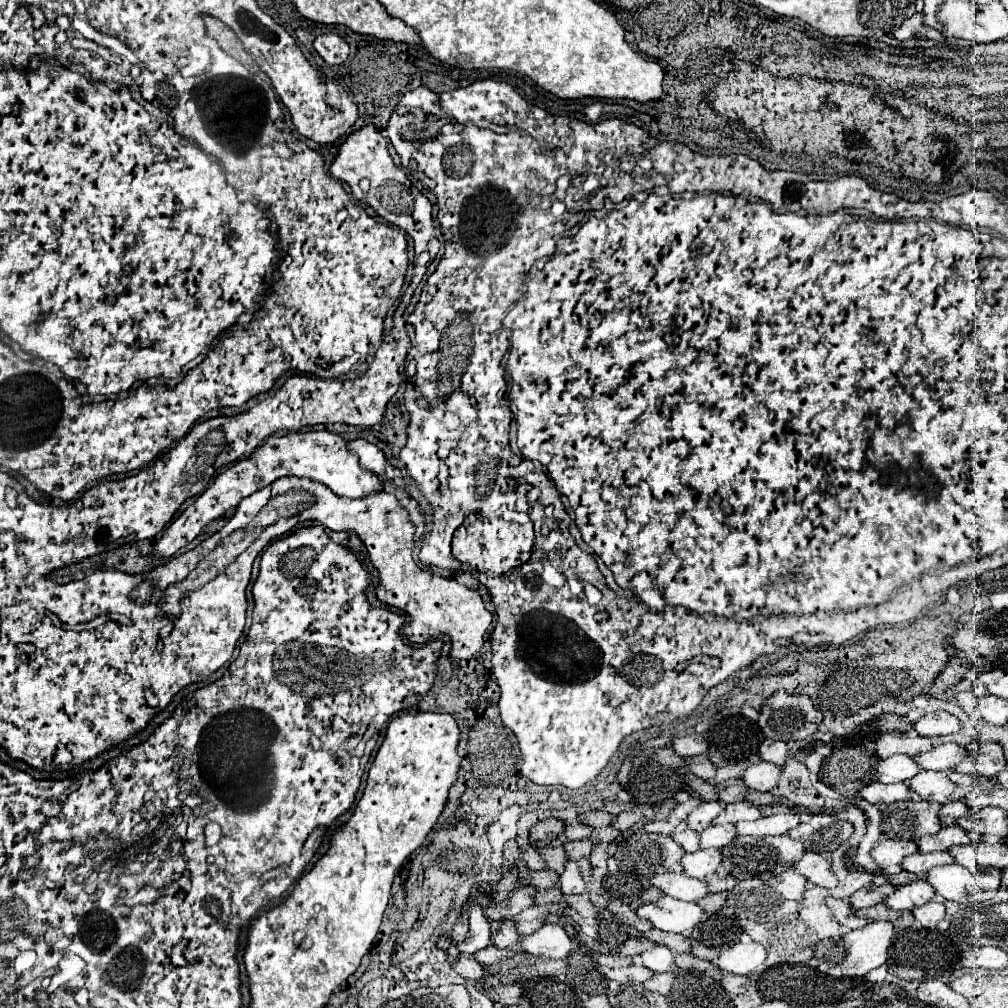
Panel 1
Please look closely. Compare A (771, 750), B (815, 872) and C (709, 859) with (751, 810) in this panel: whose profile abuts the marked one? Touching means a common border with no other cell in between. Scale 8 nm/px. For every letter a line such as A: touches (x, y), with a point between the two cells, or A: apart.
A: apart
B: apart
C: apart

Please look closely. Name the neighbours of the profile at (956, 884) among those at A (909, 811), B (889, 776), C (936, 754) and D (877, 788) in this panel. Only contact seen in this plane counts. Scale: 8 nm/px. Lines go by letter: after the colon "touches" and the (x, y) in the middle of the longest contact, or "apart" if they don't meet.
A: apart
B: apart
C: apart
D: apart

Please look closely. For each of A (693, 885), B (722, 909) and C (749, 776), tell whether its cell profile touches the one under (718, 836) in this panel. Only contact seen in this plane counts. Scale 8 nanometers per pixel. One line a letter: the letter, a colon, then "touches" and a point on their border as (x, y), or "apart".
A: apart
B: apart
C: apart

